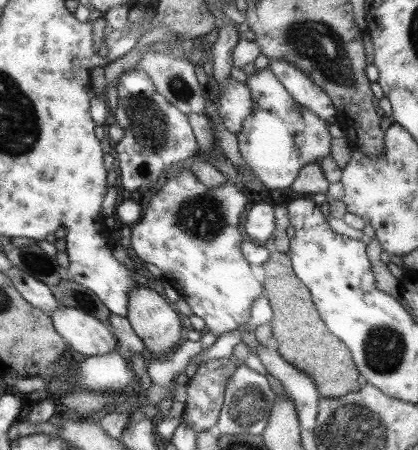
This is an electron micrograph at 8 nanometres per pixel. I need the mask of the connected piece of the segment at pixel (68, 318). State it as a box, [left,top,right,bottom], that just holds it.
[49,305,118,356]

